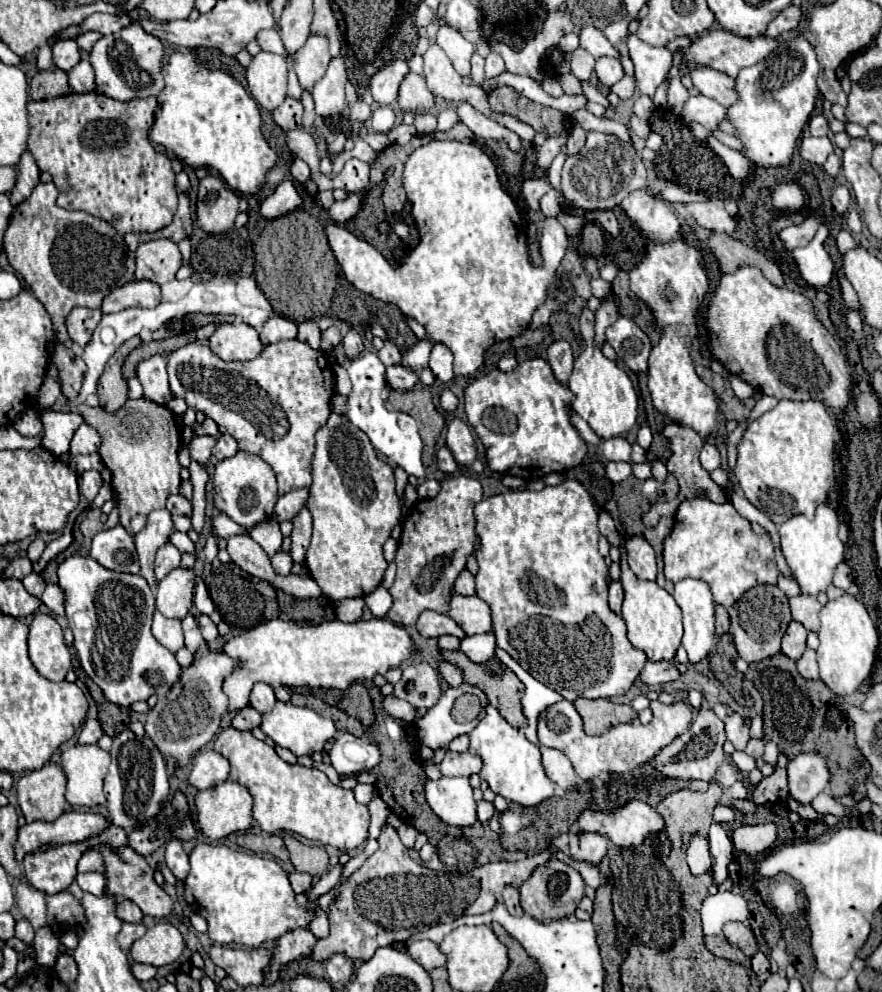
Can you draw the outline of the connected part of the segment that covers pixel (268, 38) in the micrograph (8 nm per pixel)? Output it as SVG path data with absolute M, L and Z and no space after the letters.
M275 29L262 30L258 34L258 42L262 46L262 50L271 52L272 54L278 54L278 56L288 56L288 50L284 48L280 34Z

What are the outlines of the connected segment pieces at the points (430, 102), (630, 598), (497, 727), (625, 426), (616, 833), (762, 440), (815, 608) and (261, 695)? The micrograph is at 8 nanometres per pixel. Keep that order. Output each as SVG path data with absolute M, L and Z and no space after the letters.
M410 72L404 78L404 82L400 84L398 104L404 112L414 112L414 114L432 112L436 102L434 102L434 94L428 90L428 86L424 82L424 76Z
M622 554L622 576L620 582L624 586L624 604L622 604L622 618L628 628L628 640L634 648L642 650L648 660L674 660L676 650L682 640L682 612L676 600L656 582L638 580L626 564Z
M486 706L486 716L476 724L476 728L470 732L470 752L482 758L484 768L480 772L480 778L488 782L490 790L494 794L500 794L502 798L516 802L520 806L536 806L542 800L554 796L554 782L550 782L544 774L544 768L540 764L540 750L536 744L528 742L524 734L510 726L494 706Z
M588 336L586 350L574 360L574 370L568 380L570 390L576 394L576 400L572 402L574 412L584 418L590 428L604 440L626 434L638 418L638 394L632 386L632 380L628 374L610 358L602 354L600 348L596 348L594 340Z
M632 800L614 812L586 810L578 818L578 832L606 836L610 844L620 848L638 846L648 834L660 832L662 826L660 814L640 800Z
M780 400L774 410L758 418L758 426L748 426L738 444L738 474L736 480L744 496L762 510L774 524L784 524L796 514L814 518L820 504L826 502L828 490L834 484L834 444L838 440L836 420L822 400Z
M796 596L790 598L790 610L792 610L792 618L796 622L800 622L808 632L818 632L820 630L820 610L822 604L816 598L804 598L804 596Z
M258 682L250 694L250 706L260 712L260 714L266 714L272 710L272 706L276 704L276 698L274 698L274 690L268 686L268 684L262 684Z

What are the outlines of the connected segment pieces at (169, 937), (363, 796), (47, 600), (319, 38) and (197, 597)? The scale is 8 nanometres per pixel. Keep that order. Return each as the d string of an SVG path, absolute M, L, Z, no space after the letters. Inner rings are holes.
M158 922L132 944L130 954L138 964L150 964L160 968L178 960L182 950L184 950L182 934L172 924Z
M356 784L356 788L352 792L354 792L356 802L368 804L372 800L372 790L374 790L374 786L370 786L370 784Z
M47 584L41 601L56 615L64 616L64 594L58 584Z
M310 32L306 44L292 56L292 68L298 74L300 86L306 90L312 90L312 86L324 76L324 70L330 62L328 52L328 36Z
M198 582L196 584L196 590L194 590L194 606L198 608L198 612L204 612L204 614L210 614L214 610L212 600L208 596L208 590L206 590L204 582Z

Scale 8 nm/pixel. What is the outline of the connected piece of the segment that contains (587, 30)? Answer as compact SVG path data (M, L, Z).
M584 26L580 28L578 34L586 34L586 40L584 40L584 48L594 56L594 58L600 58L600 56L614 56L618 58L618 52L616 48L608 42L608 38L594 26Z

